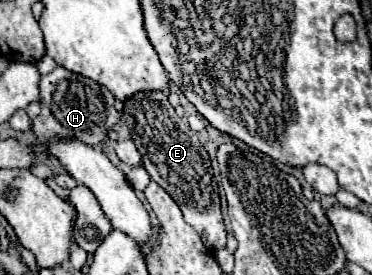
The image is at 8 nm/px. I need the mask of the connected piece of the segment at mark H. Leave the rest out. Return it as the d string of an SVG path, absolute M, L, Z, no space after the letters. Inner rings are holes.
M56 67L40 79L40 115L32 119L32 133L42 141L78 139L88 141L88 145L100 145L108 137L108 131L120 121L114 101L114 95L104 85Z

